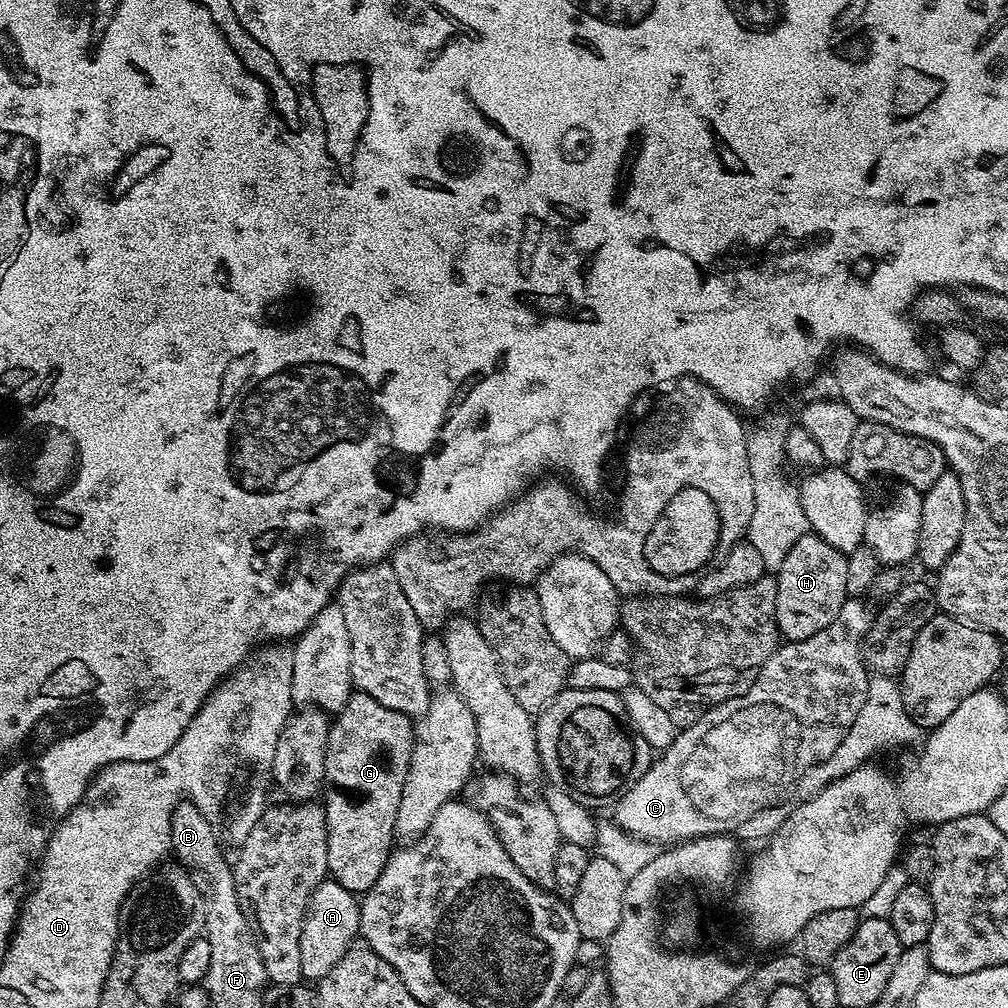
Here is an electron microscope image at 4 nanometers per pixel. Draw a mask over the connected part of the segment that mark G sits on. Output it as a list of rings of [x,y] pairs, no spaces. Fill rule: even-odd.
[[[359,690],[353,691],[347,702],[344,703],[344,708],[340,712],[335,713],[334,719],[331,721],[328,730],[328,741],[324,747],[324,784],[326,787],[322,792],[324,817],[326,818],[326,830],[328,831],[326,862],[328,863],[328,876],[353,894],[363,894],[371,890],[374,882],[378,882],[378,878],[386,866],[389,855],[393,851],[394,843],[392,844],[392,840],[395,841],[397,839],[396,819],[398,818],[398,802],[402,802],[402,786],[406,782],[406,774],[410,770],[410,754],[412,753],[413,739],[413,717],[402,714],[398,710],[390,710],[390,706],[382,706],[382,702],[370,698],[366,693]]]

